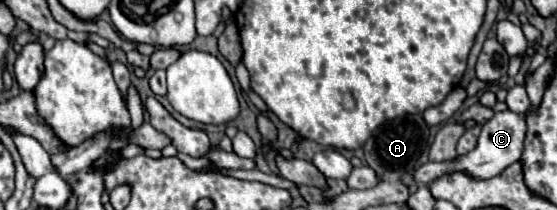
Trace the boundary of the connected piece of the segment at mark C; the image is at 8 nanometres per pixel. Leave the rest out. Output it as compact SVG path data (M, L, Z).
M511 110L495 112L493 118L483 124L481 134L479 134L479 142L471 152L467 152L465 156L457 156L451 162L427 162L415 170L413 178L417 184L431 184L435 178L441 178L443 174L451 174L451 172L465 172L475 180L493 178L521 158L523 140L525 140L525 118L521 114L511 112Z

